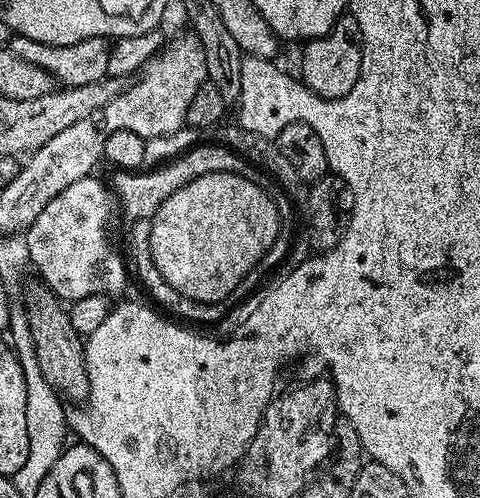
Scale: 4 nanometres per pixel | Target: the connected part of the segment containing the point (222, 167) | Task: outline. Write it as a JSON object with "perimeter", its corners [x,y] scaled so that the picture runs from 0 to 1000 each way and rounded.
{"perimeter":[[[415,283],[392,297],[381,311],[371,311],[363,319],[348,319],[346,325],[333,327],[325,335],[240,341],[235,345],[238,367],[233,365],[235,390],[250,410],[250,432],[254,424],[256,436],[271,446],[263,456],[265,506],[260,504],[267,514],[269,542],[277,548],[277,554],[279,548],[288,554],[298,580],[315,592],[310,598],[340,627],[352,629],[365,643],[385,645],[396,653],[450,647],[460,637],[463,622],[467,622],[465,610],[410,608],[375,588],[367,588],[367,580],[358,580],[358,572],[350,572],[350,564],[342,564],[333,540],[325,540],[325,524],[317,524],[313,514],[313,448],[306,444],[319,442],[321,430],[329,426],[329,414],[358,388],[367,388],[367,380],[375,380],[392,363],[408,363],[408,355],[425,355],[425,347],[492,347],[529,359],[533,339],[508,315],[500,315],[490,303],[475,299],[463,287]]]}

